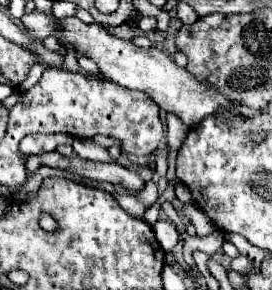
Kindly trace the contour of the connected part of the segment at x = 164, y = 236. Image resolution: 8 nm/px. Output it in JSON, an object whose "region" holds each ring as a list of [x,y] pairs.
{"region":[[[158,220],[152,226],[152,230],[154,230],[156,240],[162,246],[162,250],[164,252],[172,252],[172,248],[178,244],[178,232],[176,232],[176,228],[170,222],[166,222],[166,220]]]}

